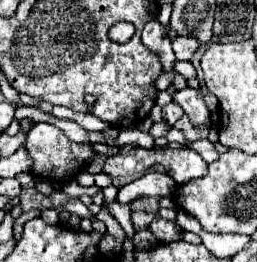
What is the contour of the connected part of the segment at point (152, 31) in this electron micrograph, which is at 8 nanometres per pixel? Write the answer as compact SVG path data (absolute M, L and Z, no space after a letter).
M153 20L149 22L145 28L143 28L143 44L159 56L161 60L161 66L163 66L163 72L171 72L173 66L175 66L175 56L173 56L173 50L171 50L171 40L165 38L165 28Z

